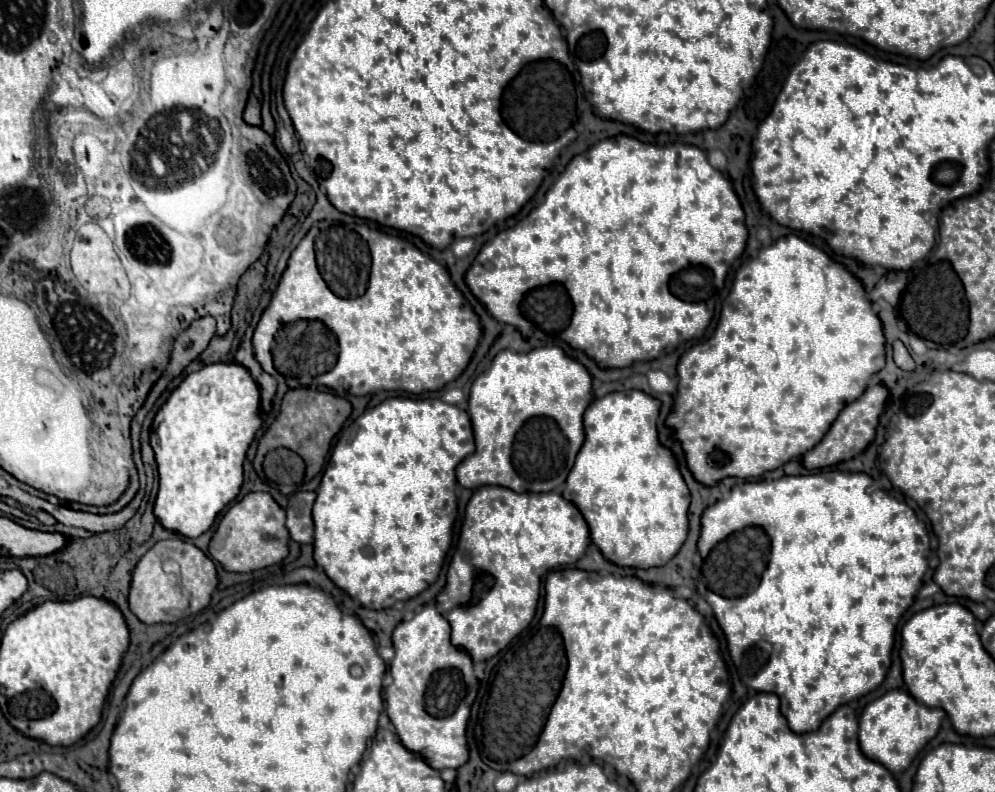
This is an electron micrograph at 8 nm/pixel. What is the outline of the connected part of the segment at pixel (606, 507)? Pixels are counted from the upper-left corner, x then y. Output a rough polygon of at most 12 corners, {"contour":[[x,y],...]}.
{"contour":[[594,400],[562,496],[602,556],[664,566],[690,492],[660,402]]}

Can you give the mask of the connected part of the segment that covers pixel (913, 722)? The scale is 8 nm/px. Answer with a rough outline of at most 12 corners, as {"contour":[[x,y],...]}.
{"contour":[[892,690],[864,708],[866,758],[902,772],[936,736],[942,710]]}

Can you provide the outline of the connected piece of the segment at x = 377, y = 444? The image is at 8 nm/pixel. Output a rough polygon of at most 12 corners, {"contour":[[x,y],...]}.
{"contour":[[388,398],[346,426],[314,562],[370,610],[436,582],[470,416]]}

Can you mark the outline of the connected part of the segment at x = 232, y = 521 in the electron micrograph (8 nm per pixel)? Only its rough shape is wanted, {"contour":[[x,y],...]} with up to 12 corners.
{"contour":[[246,494],[222,516],[208,546],[226,572],[286,558],[284,510]]}

